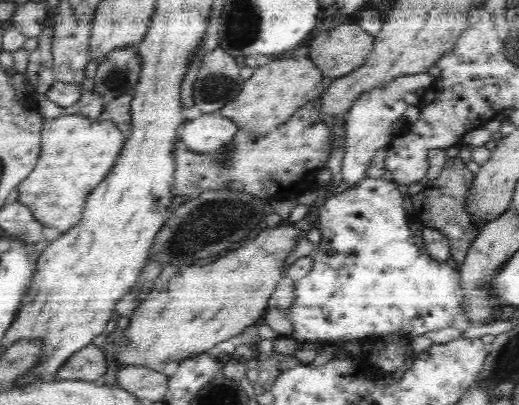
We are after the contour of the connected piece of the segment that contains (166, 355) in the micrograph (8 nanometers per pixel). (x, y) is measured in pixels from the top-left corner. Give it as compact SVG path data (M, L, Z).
M281 224L277 228L267 226L263 232L256 231L234 250L205 266L165 265L155 280L153 289L145 301L136 306L125 329L133 341L132 346L115 348L117 369L123 365L143 366L155 371L165 370L168 362L186 360L197 353L210 352L213 347L241 334L244 328L255 325L263 312L268 310L271 294L275 293L285 270L285 260L299 242L299 230L293 224Z

